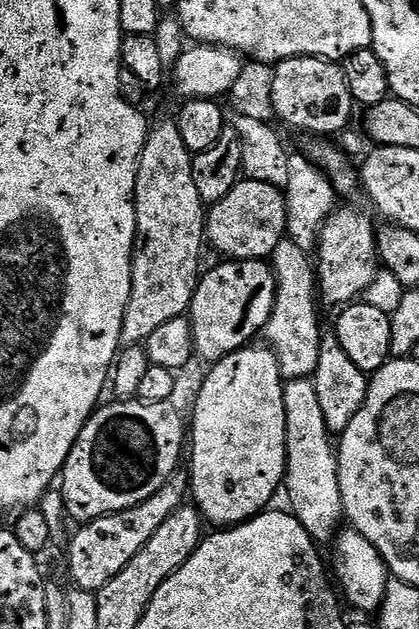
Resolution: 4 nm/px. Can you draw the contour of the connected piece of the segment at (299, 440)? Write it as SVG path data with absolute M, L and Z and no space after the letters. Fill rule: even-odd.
M307 378L285 381L284 407L288 467L284 473L282 490L288 493L287 505L302 528L306 528L313 542L331 543L341 529L344 518L342 492L338 484L338 450L323 419L314 382Z

